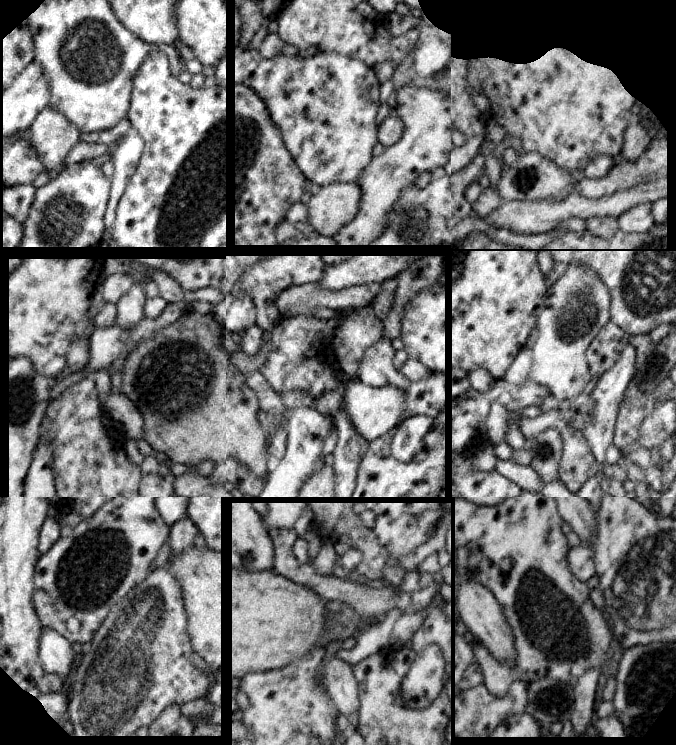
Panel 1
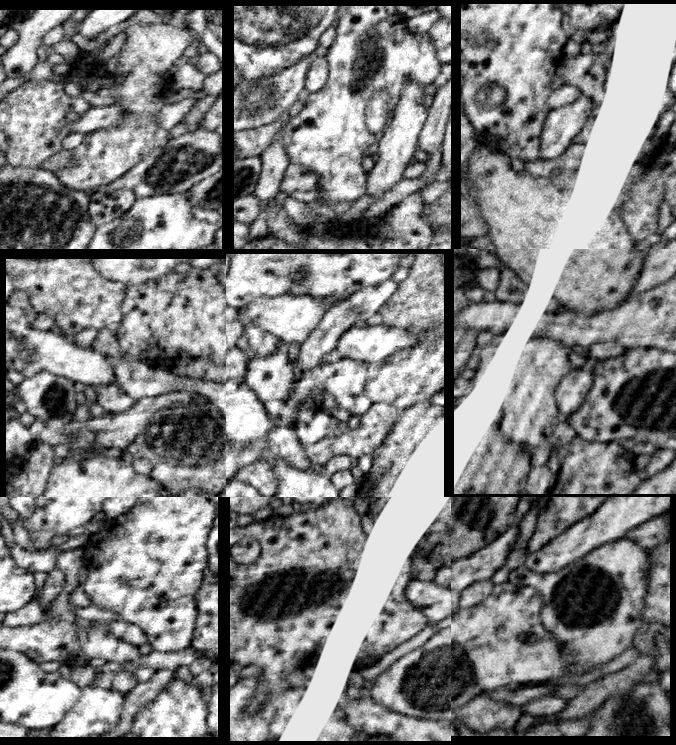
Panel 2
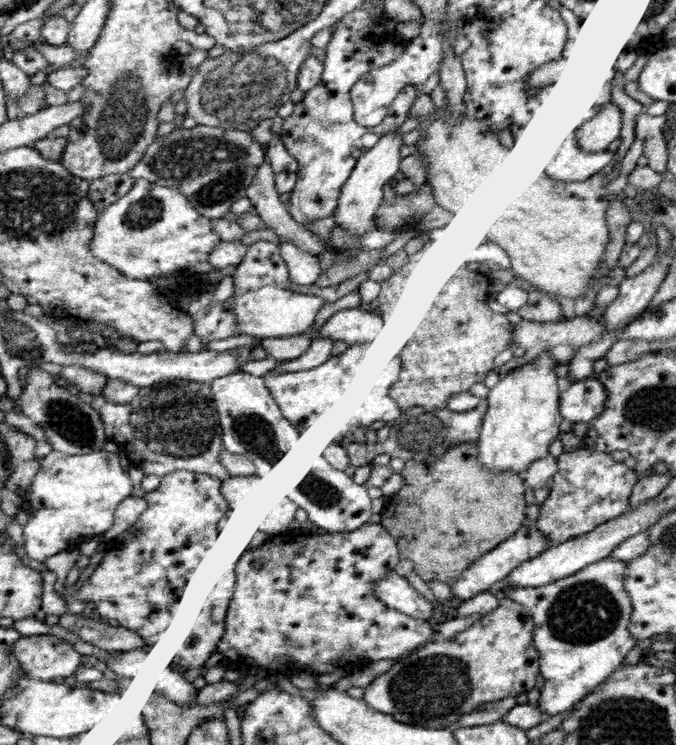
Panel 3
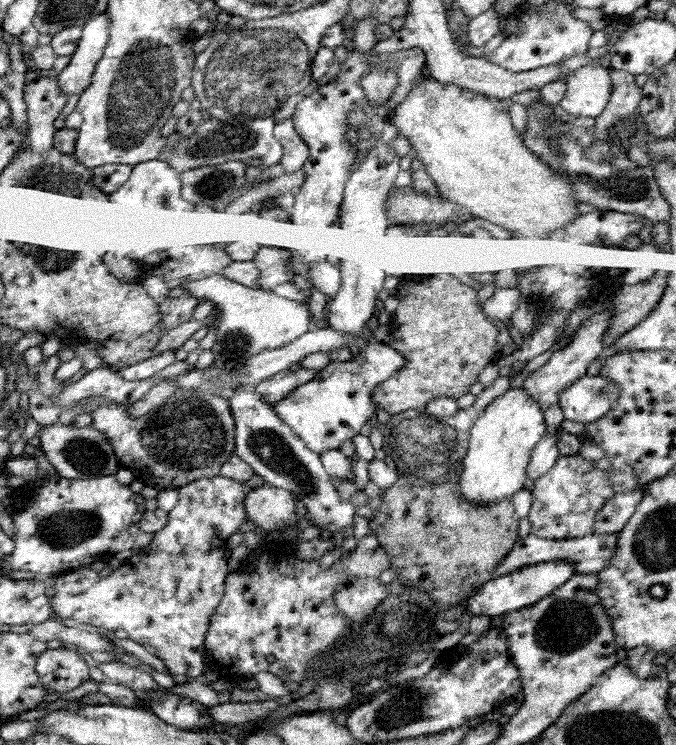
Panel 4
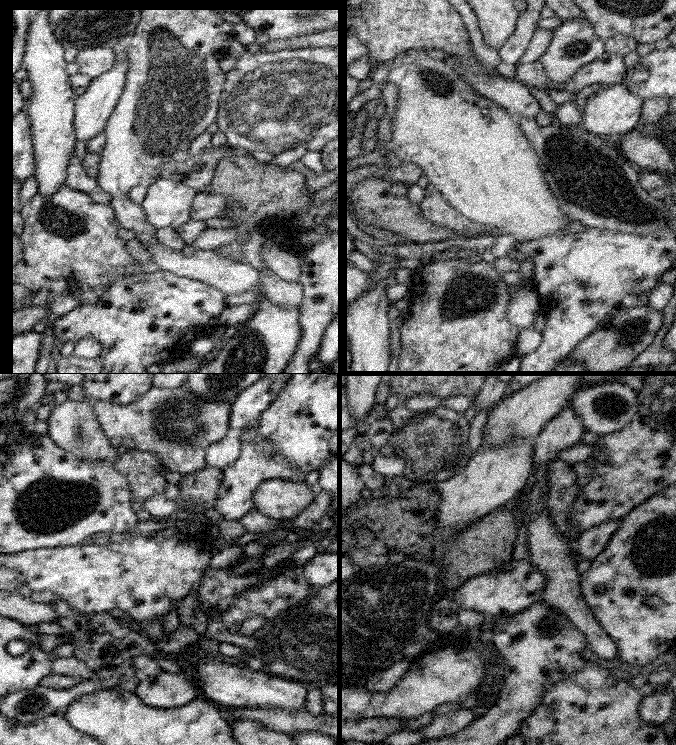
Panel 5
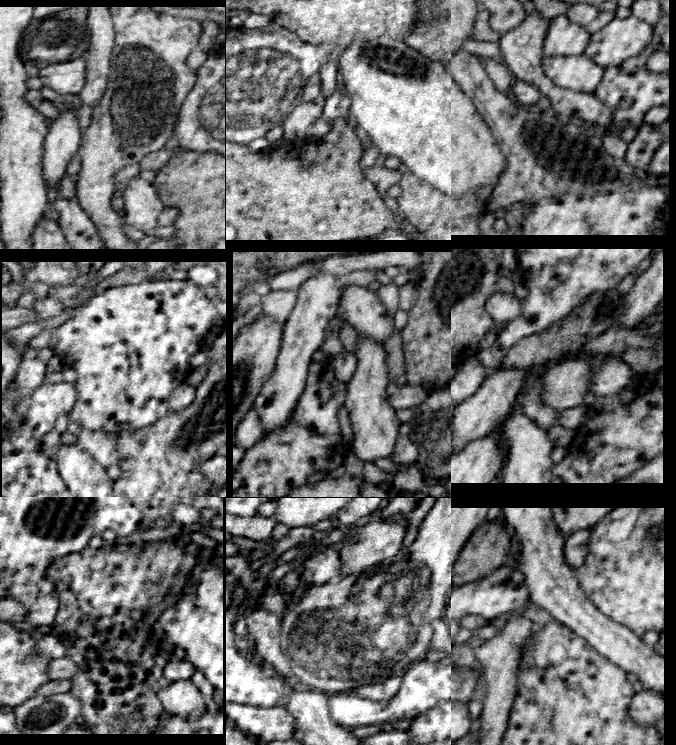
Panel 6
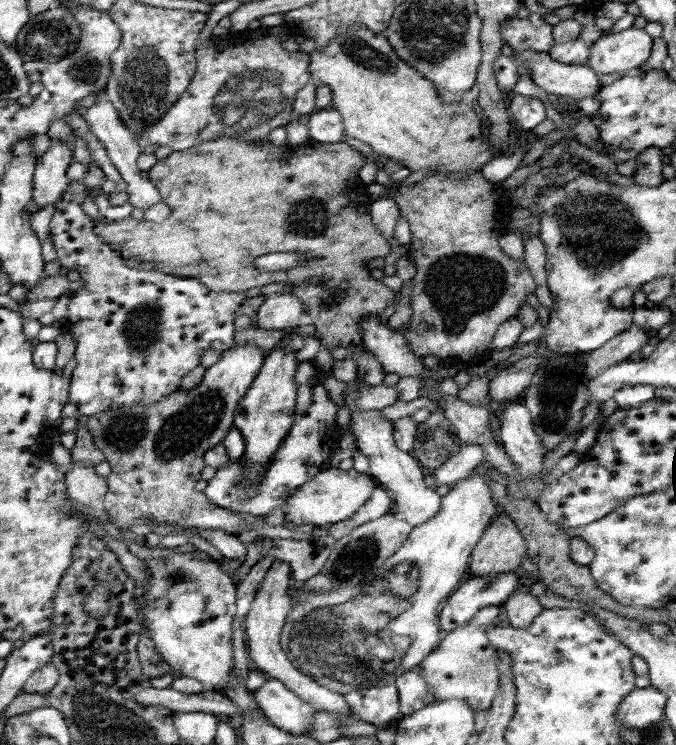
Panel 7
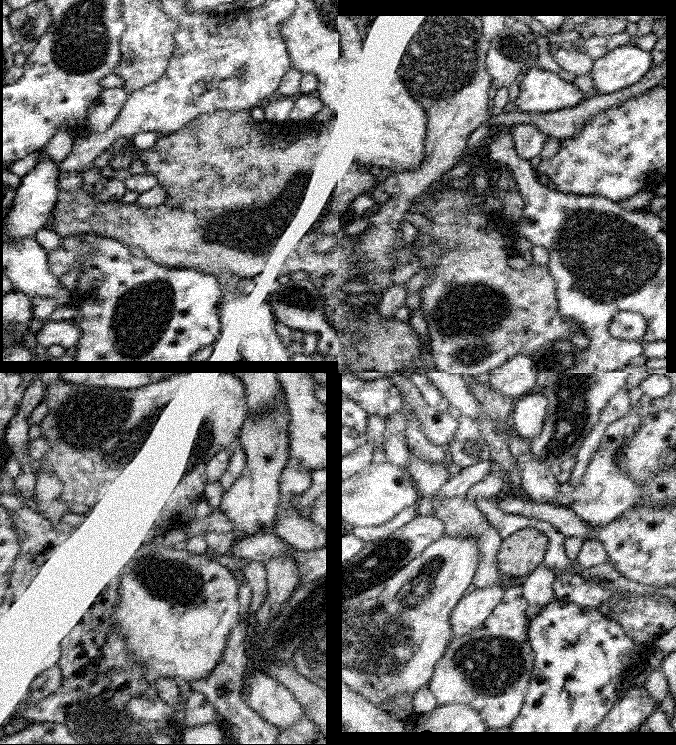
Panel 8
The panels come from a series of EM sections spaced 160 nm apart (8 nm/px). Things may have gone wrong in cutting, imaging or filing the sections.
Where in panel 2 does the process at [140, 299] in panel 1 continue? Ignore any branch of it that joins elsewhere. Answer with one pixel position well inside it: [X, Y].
[480, 567]

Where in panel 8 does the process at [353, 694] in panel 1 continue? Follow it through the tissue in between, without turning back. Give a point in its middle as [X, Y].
[540, 90]

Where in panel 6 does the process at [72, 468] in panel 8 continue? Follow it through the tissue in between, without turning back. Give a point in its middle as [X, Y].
[161, 485]

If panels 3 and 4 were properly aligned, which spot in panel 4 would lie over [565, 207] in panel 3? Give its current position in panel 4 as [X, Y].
[550, 185]

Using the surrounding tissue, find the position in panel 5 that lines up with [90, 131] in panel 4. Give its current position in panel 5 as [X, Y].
[115, 148]

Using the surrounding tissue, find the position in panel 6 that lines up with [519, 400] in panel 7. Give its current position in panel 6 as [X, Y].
[506, 386]

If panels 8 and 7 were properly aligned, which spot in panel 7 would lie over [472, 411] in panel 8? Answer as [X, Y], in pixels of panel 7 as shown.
[448, 412]

